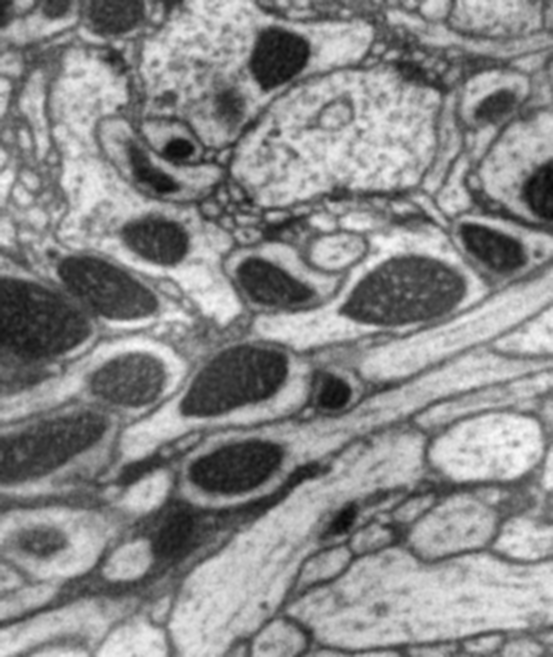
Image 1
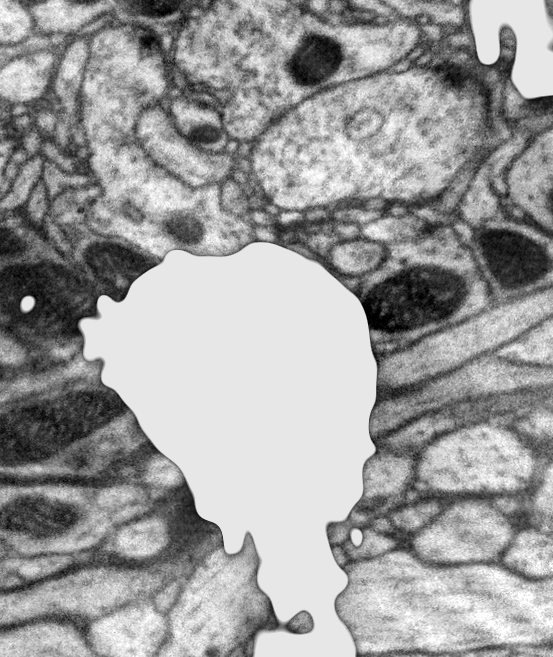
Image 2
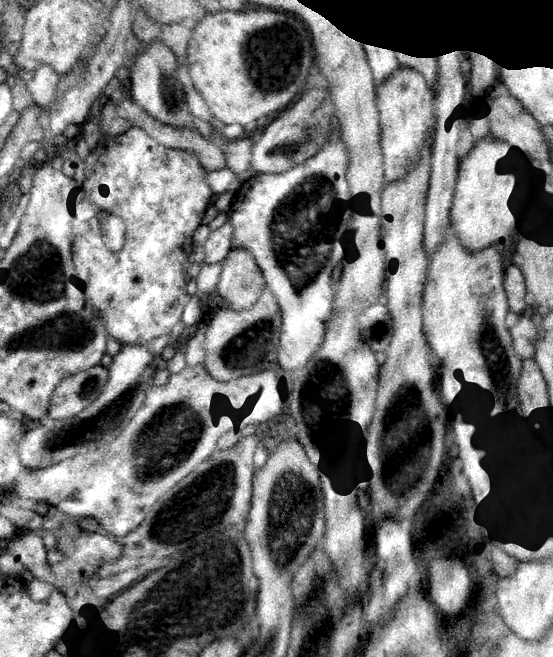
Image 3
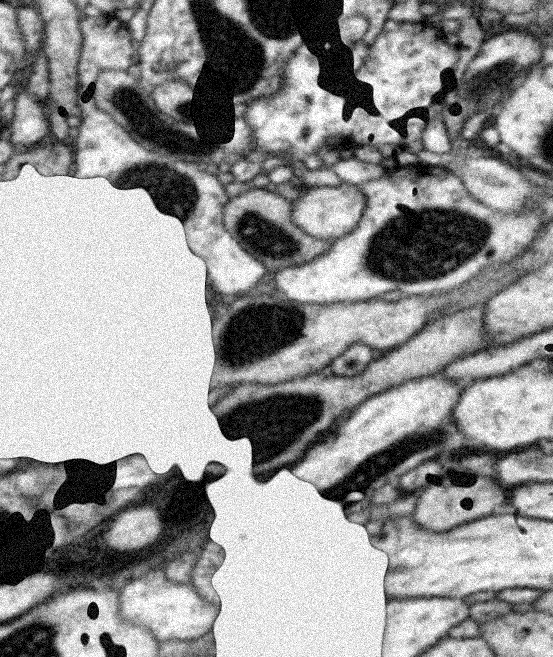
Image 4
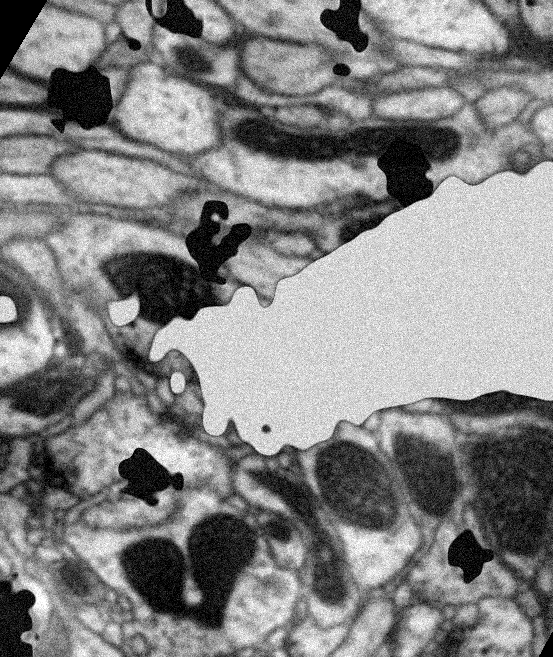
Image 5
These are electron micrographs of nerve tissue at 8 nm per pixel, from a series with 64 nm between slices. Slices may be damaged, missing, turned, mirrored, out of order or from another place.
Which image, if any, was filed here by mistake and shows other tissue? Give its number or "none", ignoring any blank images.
none

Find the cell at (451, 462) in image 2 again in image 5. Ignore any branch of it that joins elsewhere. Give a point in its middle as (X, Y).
(177, 115)

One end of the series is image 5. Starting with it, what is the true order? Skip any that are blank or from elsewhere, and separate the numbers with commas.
5, 4, 3, 1, 2

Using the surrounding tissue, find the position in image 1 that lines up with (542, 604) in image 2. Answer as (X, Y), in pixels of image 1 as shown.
(525, 589)

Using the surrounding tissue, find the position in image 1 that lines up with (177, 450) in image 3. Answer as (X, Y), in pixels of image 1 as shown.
(147, 250)

